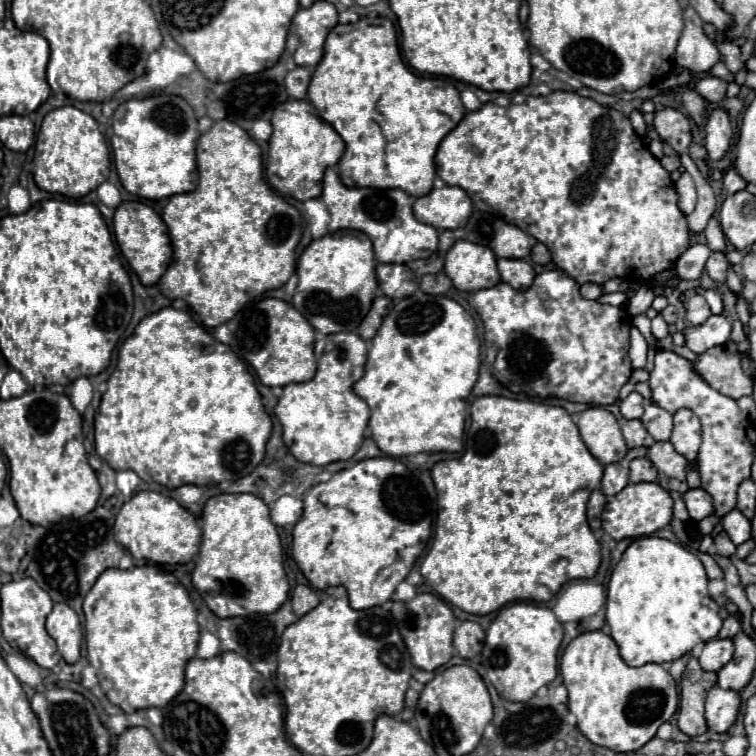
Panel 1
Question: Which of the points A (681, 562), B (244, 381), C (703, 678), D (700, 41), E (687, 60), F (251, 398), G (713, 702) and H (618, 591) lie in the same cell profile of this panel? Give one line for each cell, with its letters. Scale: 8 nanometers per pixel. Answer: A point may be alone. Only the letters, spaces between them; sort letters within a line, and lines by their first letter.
A H
B F
C
D E
G

